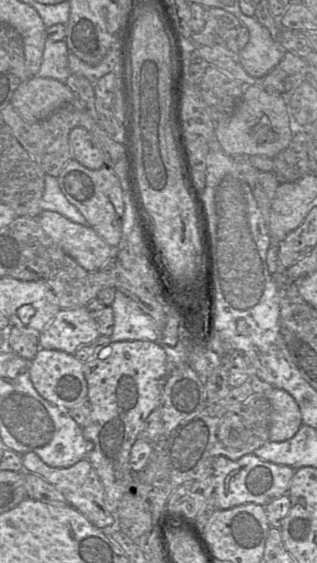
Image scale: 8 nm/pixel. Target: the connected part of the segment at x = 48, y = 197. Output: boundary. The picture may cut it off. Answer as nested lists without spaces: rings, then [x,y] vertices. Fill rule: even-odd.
[[[46,174],[45,189],[41,200],[42,210],[58,212],[73,222],[88,224],[84,215],[67,199],[63,193],[58,178]]]

